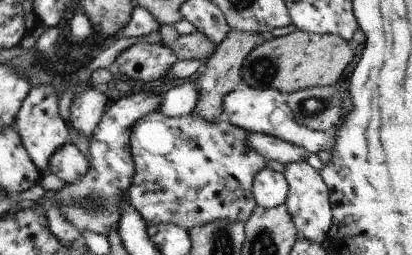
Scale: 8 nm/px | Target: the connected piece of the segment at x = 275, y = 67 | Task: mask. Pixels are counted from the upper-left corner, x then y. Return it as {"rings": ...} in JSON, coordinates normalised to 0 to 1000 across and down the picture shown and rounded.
{"rings":[[[733,118],[687,145],[641,149],[604,208],[587,271],[590,329],[621,349],[665,345],[709,365],[762,337],[808,337],[862,208],[835,149],[816,133],[760,133]]]}

